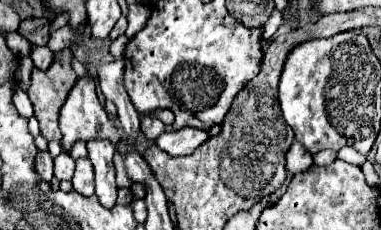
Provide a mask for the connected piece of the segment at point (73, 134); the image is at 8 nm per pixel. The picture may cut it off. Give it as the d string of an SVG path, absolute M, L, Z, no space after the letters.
M79 78L77 84L71 88L65 104L61 106L59 110L59 128L61 128L61 146L69 152L73 148L73 144L77 140L83 140L83 142L89 142L89 140L109 140L113 146L115 146L115 156L113 156L113 163L117 168L117 186L119 188L129 188L133 182L131 178L127 176L127 170L125 170L125 156L121 152L123 144L125 144L125 138L123 138L123 132L119 132L113 122L109 120L107 112L103 110L103 106L99 104L97 100L97 92L95 92L95 82L93 78Z

